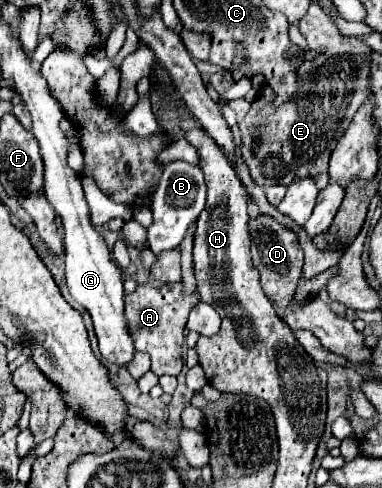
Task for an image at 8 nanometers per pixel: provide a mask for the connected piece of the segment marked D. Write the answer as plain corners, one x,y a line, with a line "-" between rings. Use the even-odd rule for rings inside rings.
257,216
249,222
251,230
251,252
253,252
253,266
259,268
261,274
261,286
265,294
271,298
273,306
277,310
283,310
283,306
293,298
297,284
303,276
303,250
297,242
297,236
273,222
269,216

